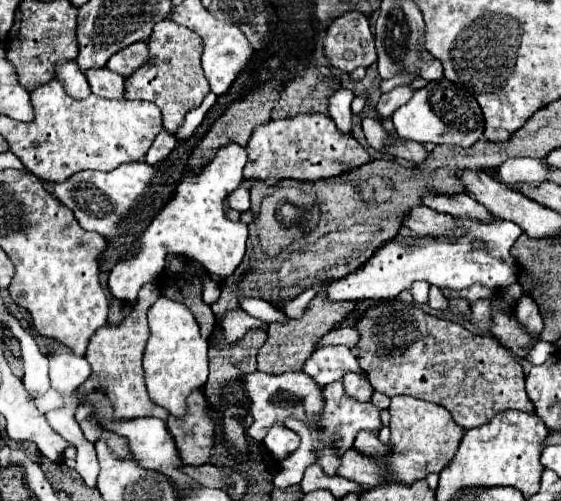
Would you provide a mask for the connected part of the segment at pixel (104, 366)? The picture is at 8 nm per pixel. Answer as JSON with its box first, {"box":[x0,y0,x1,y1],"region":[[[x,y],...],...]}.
{"box":[78,284,168,424],"region":[[[146,284],[138,294],[138,302],[134,304],[132,314],[122,324],[118,326],[106,324],[90,338],[86,360],[92,366],[92,376],[78,390],[78,400],[94,406],[94,414],[88,416],[90,420],[102,424],[102,420],[112,418],[142,418],[142,416],[168,418],[168,412],[148,398],[142,370],[144,344],[150,334],[146,312],[156,302],[158,296],[160,296],[158,288],[154,284]]]}

